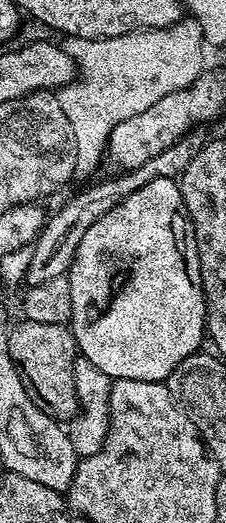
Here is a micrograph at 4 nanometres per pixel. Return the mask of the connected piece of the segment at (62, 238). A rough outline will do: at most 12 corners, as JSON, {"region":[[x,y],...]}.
{"region":[[193,129],[158,157],[96,183],[47,216],[26,283],[67,276],[86,229],[204,148]]}

